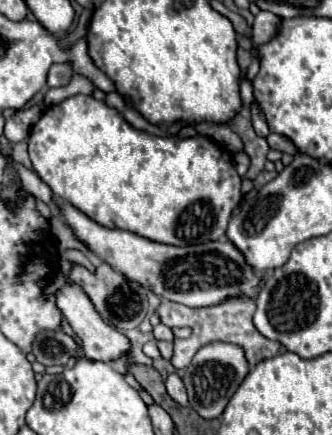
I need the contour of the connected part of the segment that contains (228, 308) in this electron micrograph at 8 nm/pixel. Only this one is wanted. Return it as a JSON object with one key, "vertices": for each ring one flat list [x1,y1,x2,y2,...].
{"vertices":[[227,299,221,305,213,305,213,307,201,307,201,309,191,309,173,301,163,301,157,309,157,315,161,319,163,325,173,327,189,327,191,335,187,339,175,339,175,353,171,357,171,363,175,369,185,369,193,355,199,351,199,347,205,347,207,343,215,343,215,341,223,341,223,343,231,343,237,347,243,347,245,351,245,359,249,363,249,367,255,367,261,359,269,359,273,355,279,353,279,343,263,337,255,325,253,325,253,313,255,313,255,301,251,299]]}

